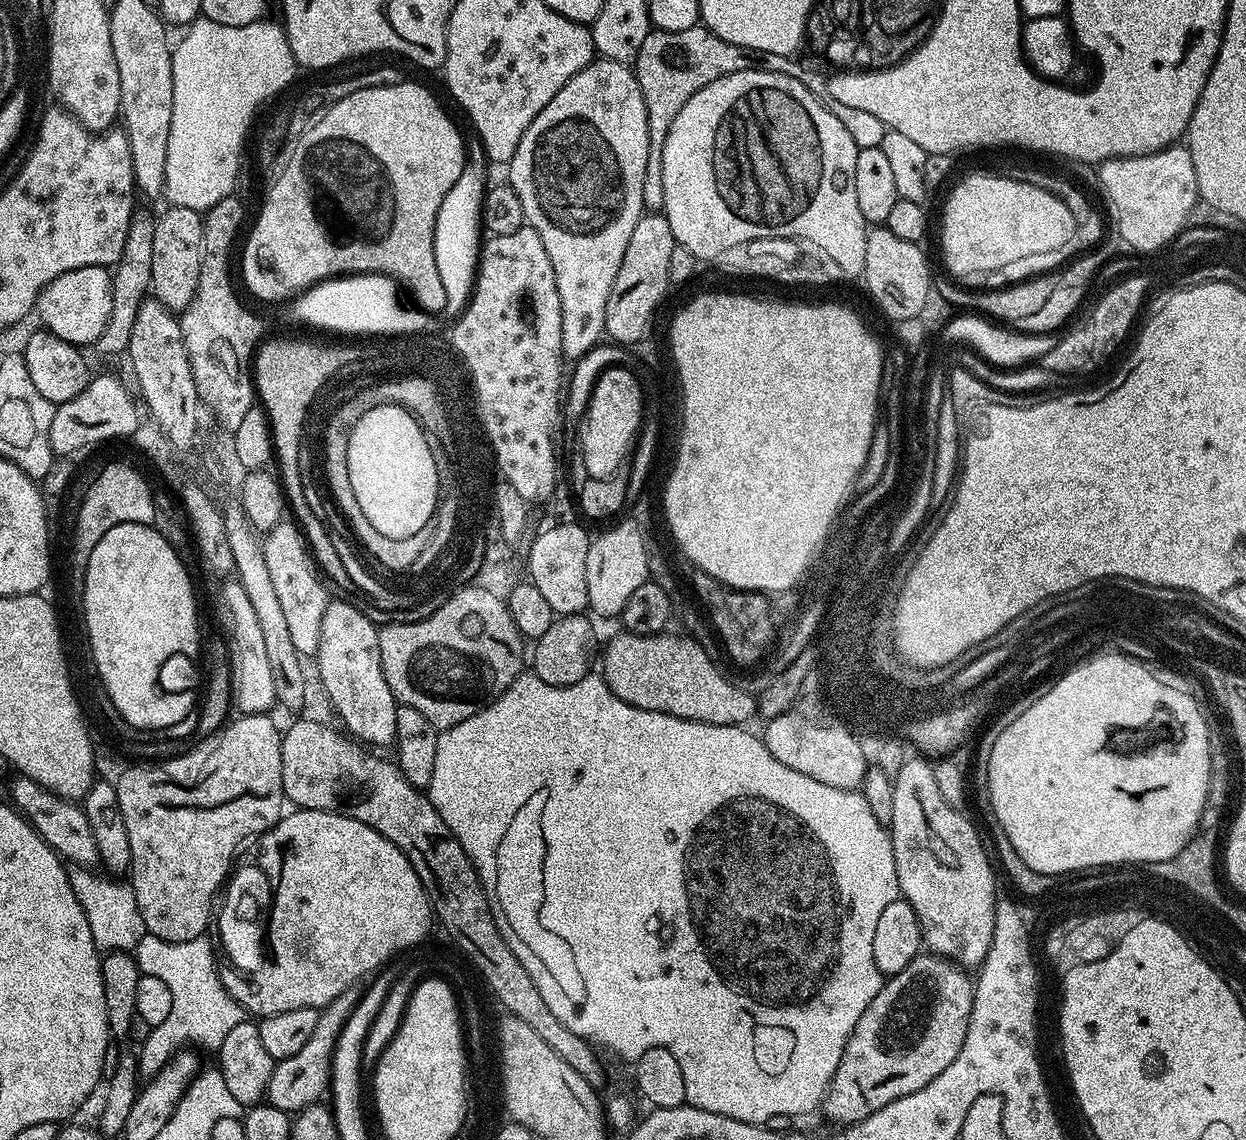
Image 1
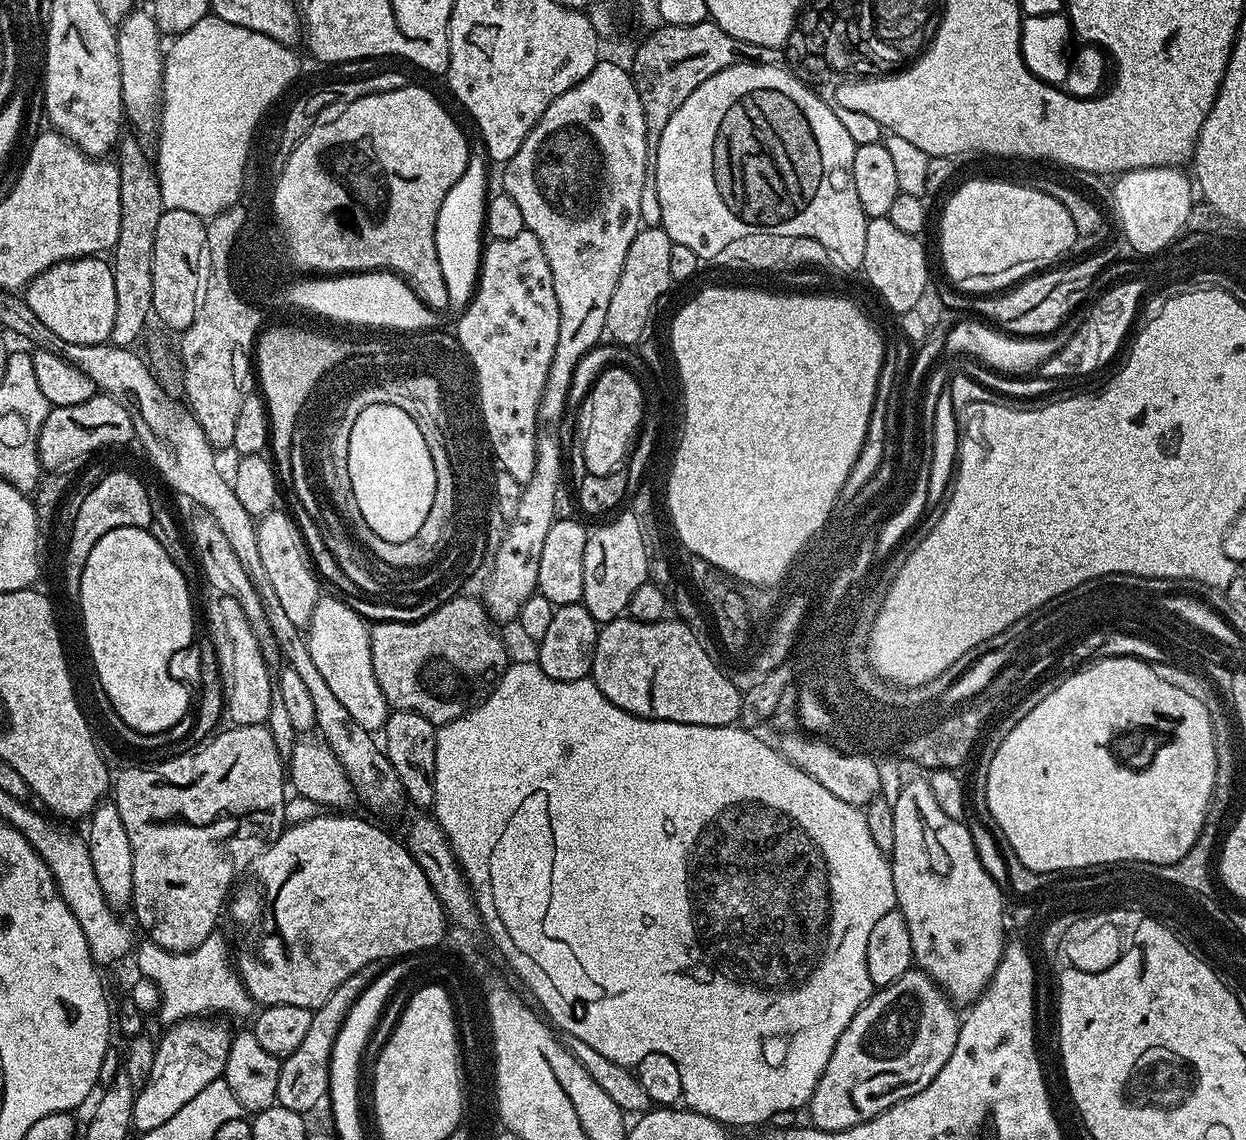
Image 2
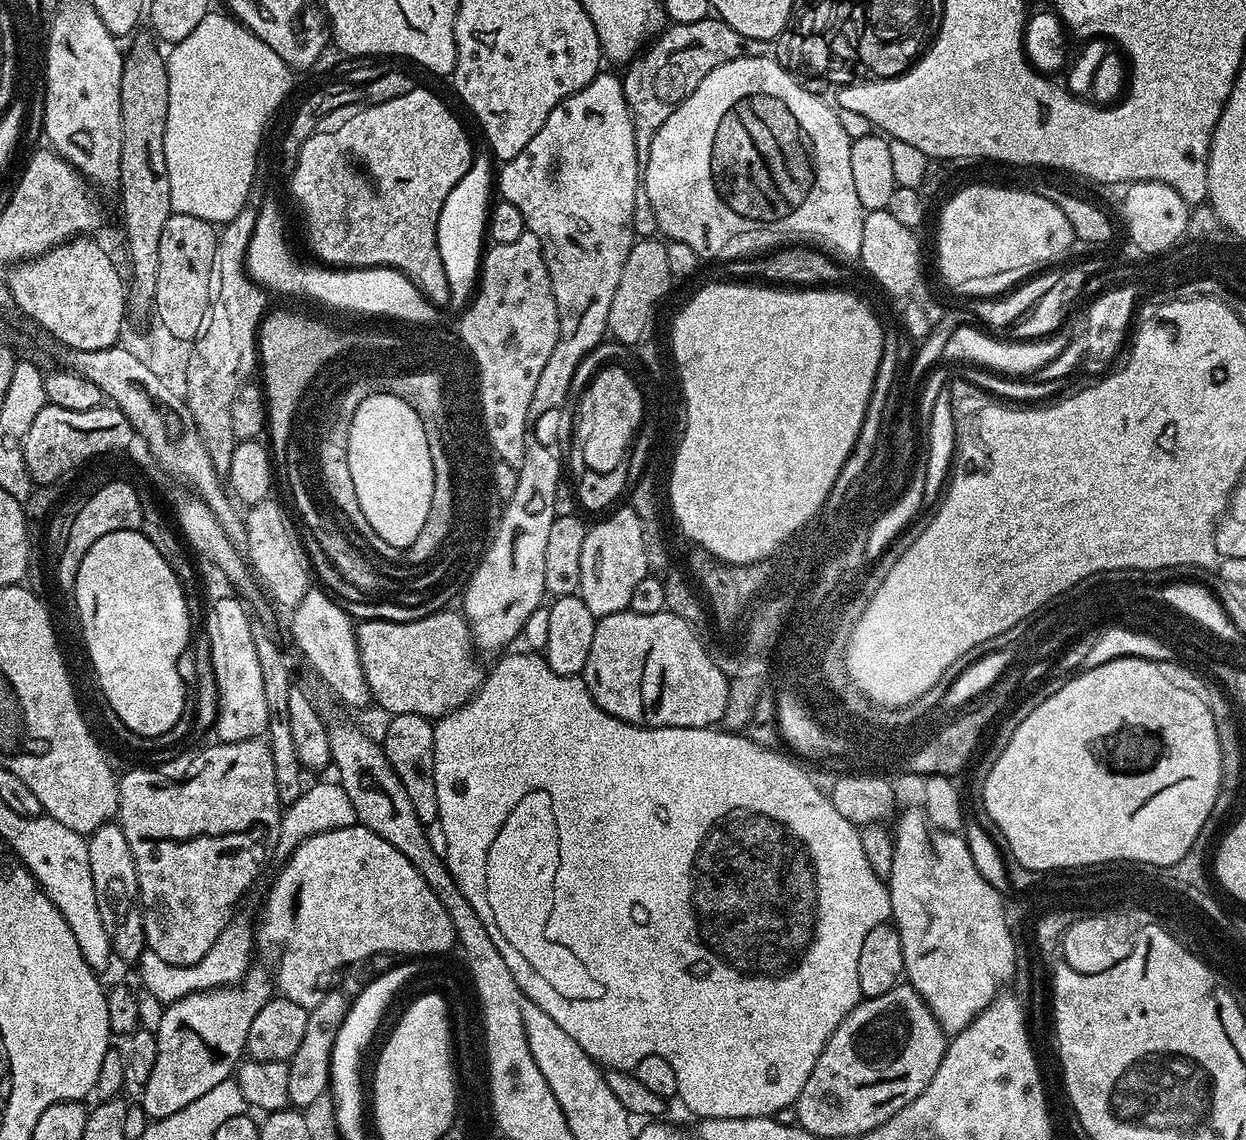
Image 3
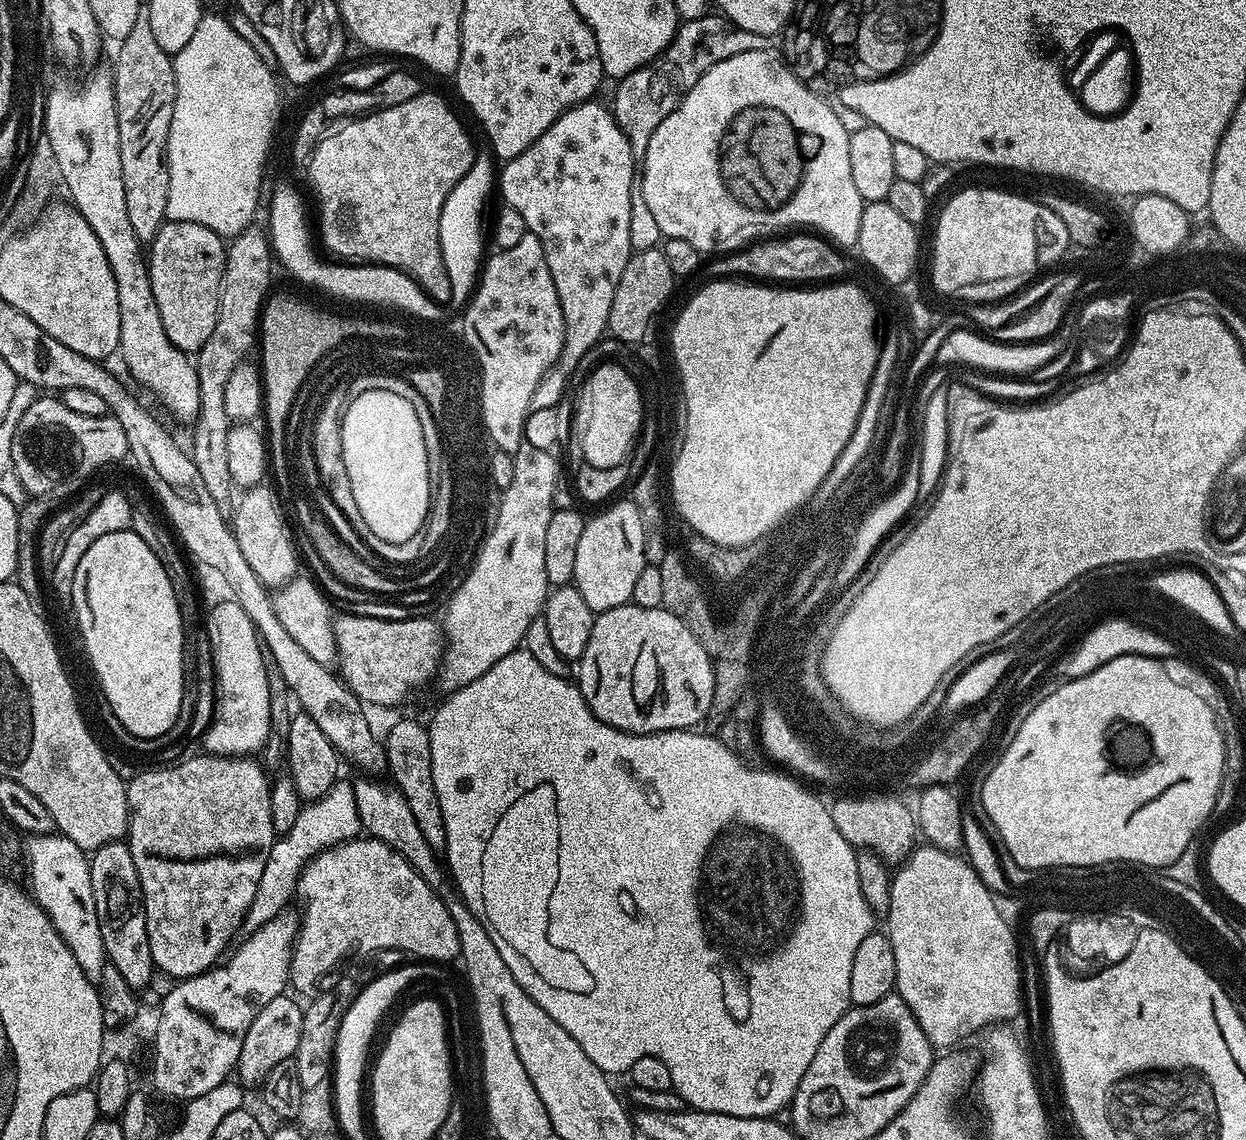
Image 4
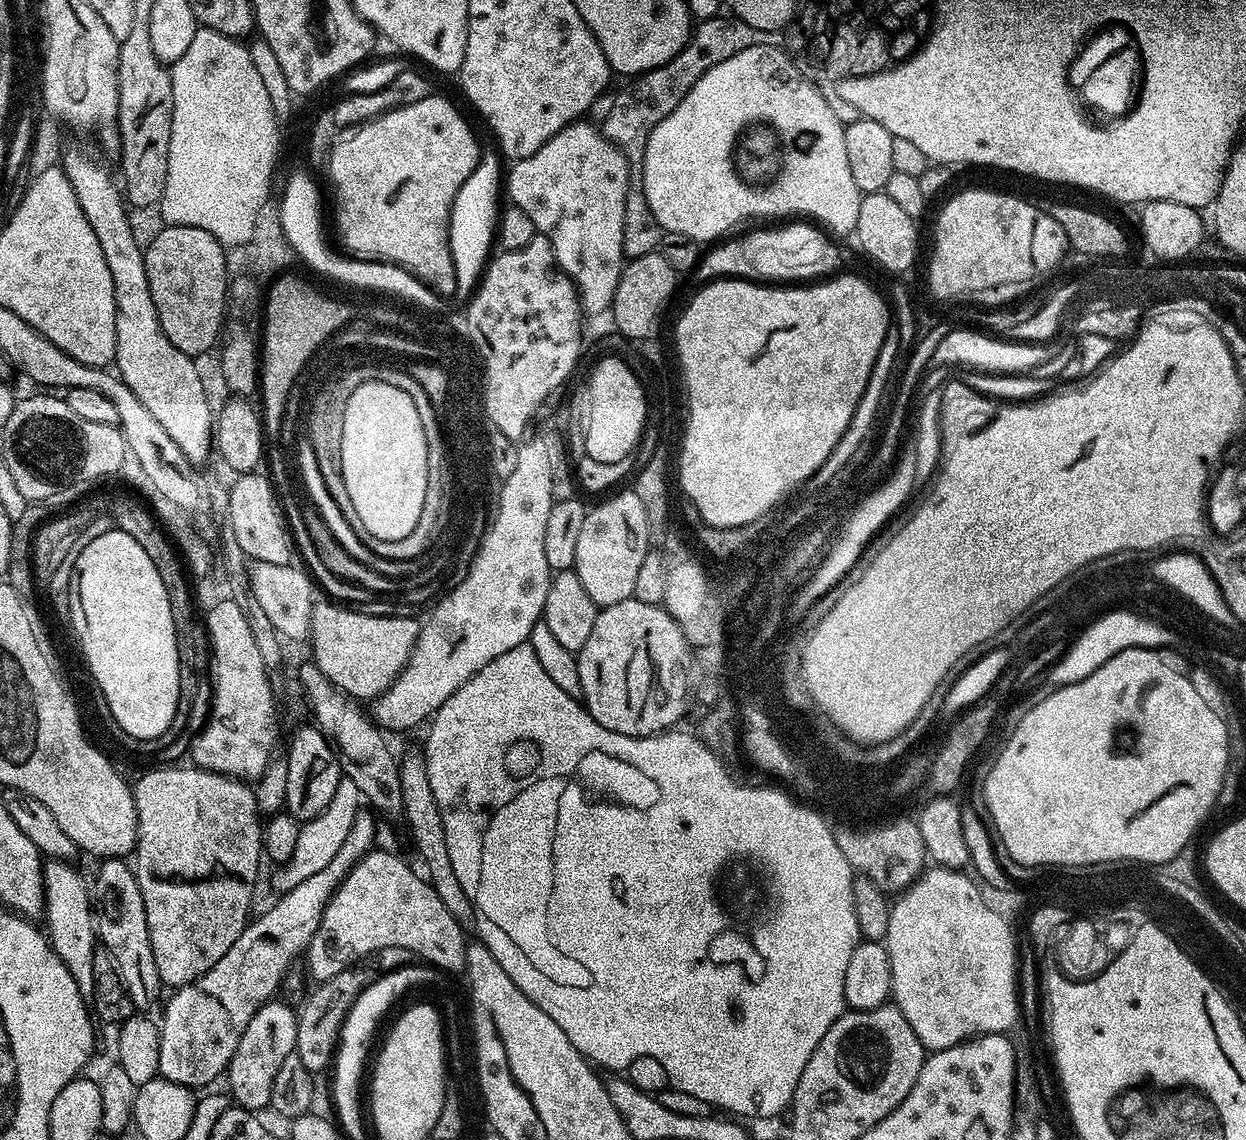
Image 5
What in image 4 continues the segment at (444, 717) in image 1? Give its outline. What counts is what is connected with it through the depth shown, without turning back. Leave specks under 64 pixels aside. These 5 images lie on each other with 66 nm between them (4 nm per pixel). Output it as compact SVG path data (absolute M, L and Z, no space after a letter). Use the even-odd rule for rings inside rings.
M340 614L333 619L339 675L348 689L365 705L392 708L416 692L442 664L444 634L435 619L422 616L410 620L383 620Z

